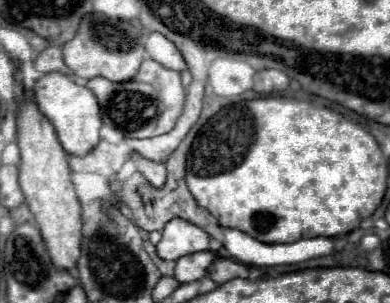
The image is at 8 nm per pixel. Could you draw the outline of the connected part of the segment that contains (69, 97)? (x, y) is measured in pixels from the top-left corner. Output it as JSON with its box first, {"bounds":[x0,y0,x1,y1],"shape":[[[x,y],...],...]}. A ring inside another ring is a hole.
{"bounds":[35,74,103,164],"shape":[[[45,74],[35,82],[35,102],[39,104],[39,110],[53,122],[61,146],[67,150],[67,164],[73,156],[85,156],[93,146],[97,146],[99,128],[103,124],[101,120],[101,108],[95,98],[95,94],[87,86],[79,86],[73,82],[71,76],[65,74]]]}

